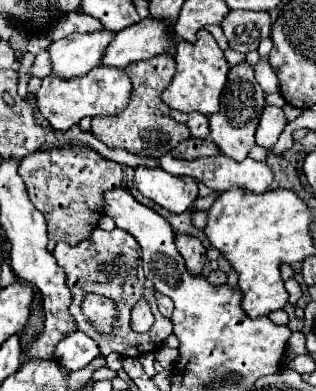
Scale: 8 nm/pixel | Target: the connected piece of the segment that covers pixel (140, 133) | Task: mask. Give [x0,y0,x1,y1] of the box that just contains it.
[91,54,189,158]

